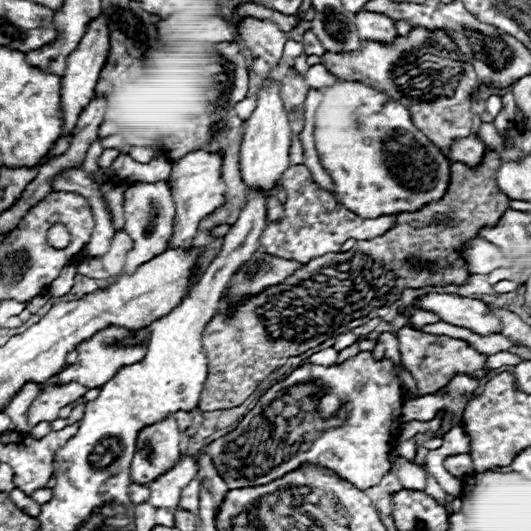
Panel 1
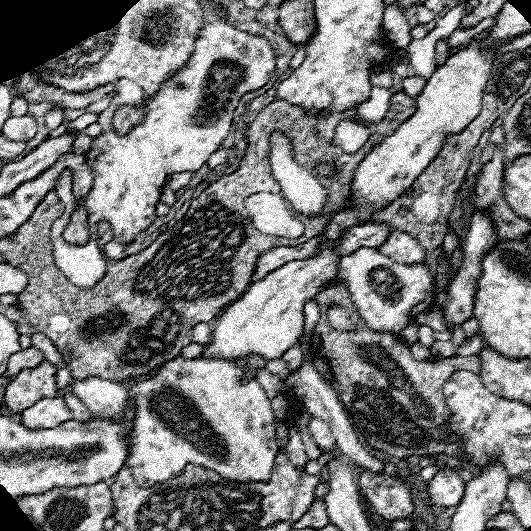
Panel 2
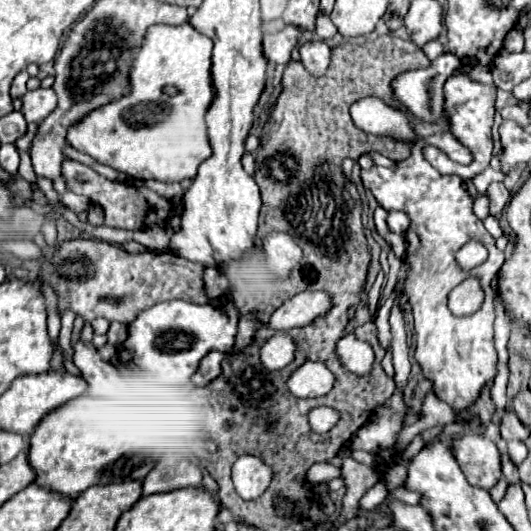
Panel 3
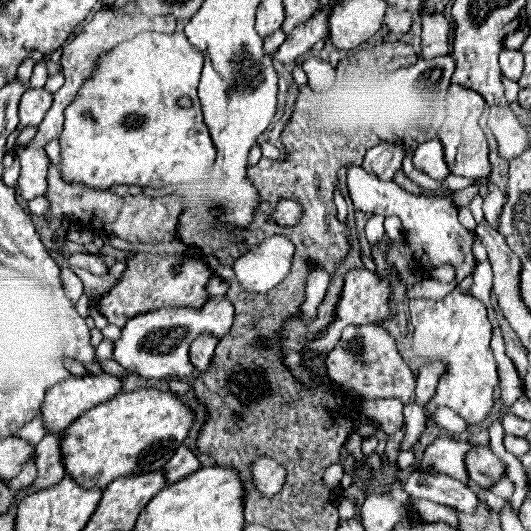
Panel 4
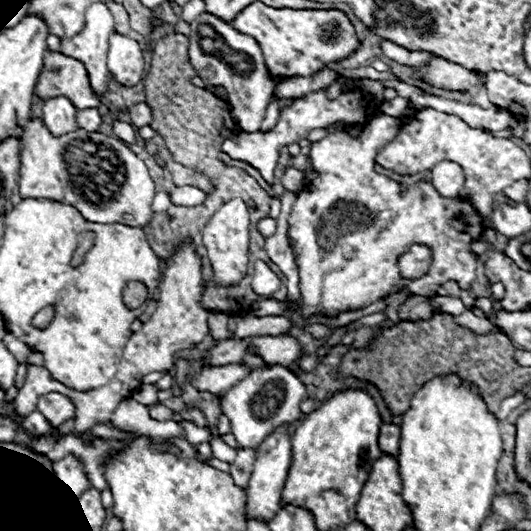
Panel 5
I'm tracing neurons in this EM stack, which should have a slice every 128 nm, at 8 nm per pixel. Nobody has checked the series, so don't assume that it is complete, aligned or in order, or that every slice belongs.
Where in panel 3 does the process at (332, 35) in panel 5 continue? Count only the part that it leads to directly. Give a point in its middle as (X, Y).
(472, 105)

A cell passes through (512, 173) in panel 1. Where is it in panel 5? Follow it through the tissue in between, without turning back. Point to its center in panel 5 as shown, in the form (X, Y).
(60, 115)

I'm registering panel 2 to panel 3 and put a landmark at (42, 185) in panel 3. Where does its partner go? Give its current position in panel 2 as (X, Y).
(337, 490)

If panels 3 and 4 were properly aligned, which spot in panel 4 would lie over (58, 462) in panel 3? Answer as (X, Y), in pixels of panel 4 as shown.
(74, 466)

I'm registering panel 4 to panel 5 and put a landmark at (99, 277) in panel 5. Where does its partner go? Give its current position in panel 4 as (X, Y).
(158, 138)

